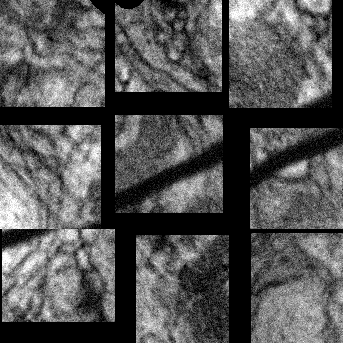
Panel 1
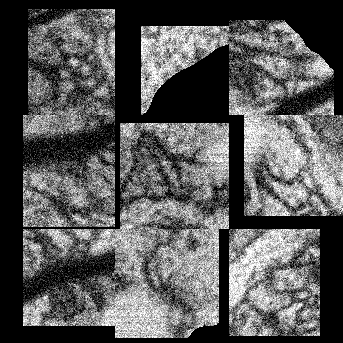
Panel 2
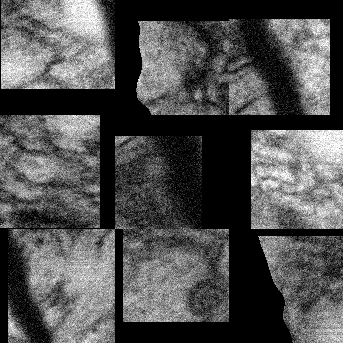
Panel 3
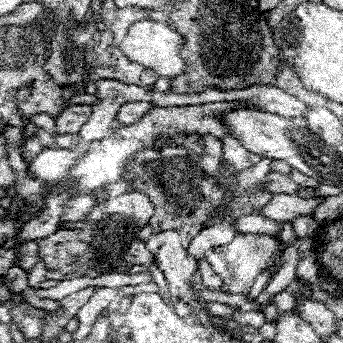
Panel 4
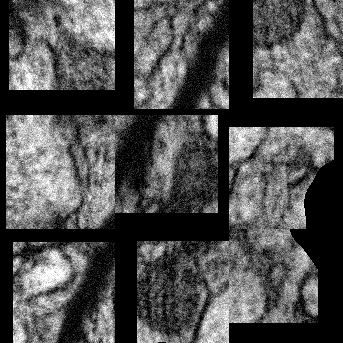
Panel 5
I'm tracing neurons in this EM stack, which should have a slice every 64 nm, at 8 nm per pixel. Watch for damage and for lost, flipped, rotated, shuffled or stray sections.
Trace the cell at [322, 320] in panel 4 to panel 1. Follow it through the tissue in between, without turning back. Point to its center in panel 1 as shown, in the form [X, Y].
[28, 268]

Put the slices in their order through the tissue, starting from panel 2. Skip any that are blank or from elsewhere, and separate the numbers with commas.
2, 3, 4, 1, 5

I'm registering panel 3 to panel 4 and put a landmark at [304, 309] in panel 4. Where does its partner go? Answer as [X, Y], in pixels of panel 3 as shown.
[60, 190]

